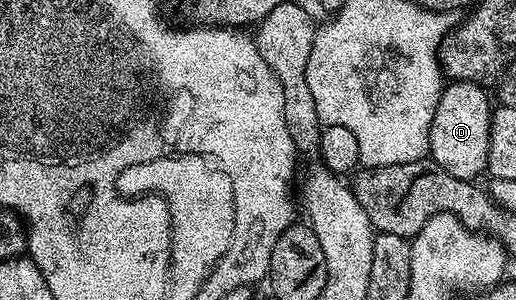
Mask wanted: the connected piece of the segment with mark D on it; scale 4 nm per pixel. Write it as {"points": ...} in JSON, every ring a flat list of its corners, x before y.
{"points":[[453,80,443,85,438,106,430,126,428,150,430,158,446,174,454,174,459,180,475,181,476,176,484,176,490,154,490,122,493,105,488,104,488,96,479,84,465,80]]}

